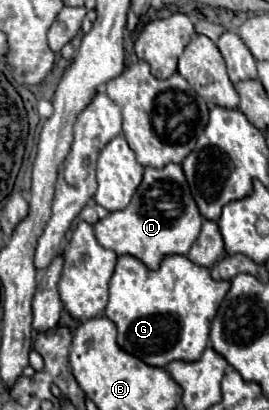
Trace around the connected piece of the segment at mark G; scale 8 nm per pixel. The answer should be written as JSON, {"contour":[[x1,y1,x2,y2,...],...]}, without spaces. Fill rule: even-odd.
{"contour":[[124,254,118,256,104,314,118,328,118,344,146,364,166,366,172,360,194,362,208,346,210,324,228,290,228,280,212,280,210,270,194,264,188,256,164,256,160,268,150,270,138,258]]}

